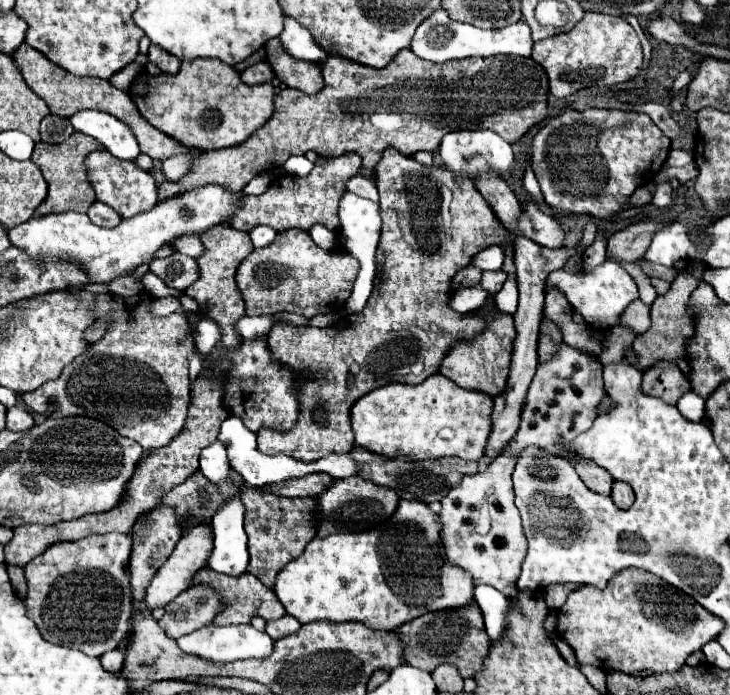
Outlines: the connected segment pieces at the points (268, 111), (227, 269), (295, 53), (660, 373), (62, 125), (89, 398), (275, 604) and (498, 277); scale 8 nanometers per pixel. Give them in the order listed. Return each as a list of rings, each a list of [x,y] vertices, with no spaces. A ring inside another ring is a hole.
[[[210,58],[182,62],[176,76],[158,74],[150,78],[142,72],[130,86],[130,96],[154,128],[188,148],[200,150],[238,146],[274,114],[274,86],[270,82],[248,86],[232,66]]]
[[[214,226],[214,230],[208,230],[206,234],[200,234],[204,246],[206,246],[206,254],[202,254],[202,258],[198,258],[198,266],[200,266],[200,278],[186,288],[186,296],[194,298],[200,306],[200,314],[206,314],[210,318],[214,318],[220,328],[222,328],[222,340],[216,344],[216,350],[212,354],[218,354],[218,350],[224,348],[236,348],[240,346],[242,338],[236,334],[234,330],[234,322],[244,314],[244,300],[240,296],[240,290],[236,286],[236,268],[238,264],[254,250],[252,240],[246,232],[234,230],[232,226]]]
[[[284,16],[284,30],[278,38],[292,58],[314,64],[322,64],[328,58],[328,54],[316,44],[312,34],[308,30],[302,30],[302,24],[296,22],[296,18],[292,16]]]
[[[660,362],[650,368],[642,378],[642,394],[664,400],[666,404],[676,404],[678,398],[690,390],[690,382],[678,370],[678,366],[670,366]]]
[[[48,114],[40,122],[40,138],[42,138],[42,142],[64,142],[72,132],[74,132],[74,128],[70,126],[68,118],[62,118],[62,116]]]
[[[146,292],[128,298],[116,294],[94,294],[94,302],[88,308],[90,316],[94,320],[110,318],[104,338],[100,342],[90,344],[86,352],[82,352],[68,366],[64,366],[62,374],[56,380],[42,384],[38,390],[22,394],[26,406],[32,412],[38,412],[46,418],[90,416],[108,422],[122,436],[136,440],[146,452],[168,446],[184,430],[184,422],[188,418],[190,406],[188,360],[196,352],[196,342],[186,314],[172,312],[168,316],[154,316],[150,306],[152,298]]]
[[[202,568],[194,576],[194,584],[198,584],[198,582],[210,584],[218,592],[218,596],[222,598],[222,602],[224,602],[224,610],[214,618],[214,624],[218,624],[218,626],[226,626],[226,624],[248,624],[254,614],[262,616],[264,620],[276,620],[276,618],[282,618],[286,614],[282,602],[274,594],[274,590],[272,588],[266,588],[266,584],[262,584],[252,574],[242,574],[242,576],[234,578],[234,576],[222,576],[222,574],[218,574],[218,572],[210,570],[210,568]]]
[[[486,270],[486,272],[482,272],[480,286],[486,288],[490,292],[490,296],[494,296],[502,288],[504,282],[506,282],[506,272],[504,270]]]

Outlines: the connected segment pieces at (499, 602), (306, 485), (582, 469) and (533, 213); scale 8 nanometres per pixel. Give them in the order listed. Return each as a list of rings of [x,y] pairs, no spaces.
[[[476,586],[474,600],[484,614],[484,624],[486,624],[486,632],[488,632],[490,640],[494,644],[500,642],[508,630],[506,612],[510,608],[510,600],[490,586]]]
[[[306,474],[302,478],[290,478],[286,482],[278,484],[266,484],[262,488],[264,492],[272,492],[276,496],[286,496],[286,498],[296,498],[296,496],[310,496],[322,490],[322,486],[328,486],[332,480],[328,474]]]
[[[578,460],[578,462],[574,464],[574,468],[576,468],[578,476],[582,478],[582,482],[584,482],[590,490],[594,490],[594,492],[598,492],[598,494],[602,494],[602,496],[610,496],[614,478],[612,478],[604,468],[600,468],[598,464],[588,462],[588,460]]]
[[[526,204],[520,222],[518,222],[518,232],[522,232],[526,238],[532,238],[536,244],[546,246],[546,248],[560,248],[564,240],[564,232],[560,224],[544,214],[536,204]]]

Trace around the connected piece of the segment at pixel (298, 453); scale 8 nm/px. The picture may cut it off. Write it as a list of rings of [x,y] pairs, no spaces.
[[[386,150],[382,162],[378,162],[376,186],[380,192],[384,228],[376,252],[374,290],[364,310],[350,314],[340,328],[290,326],[286,322],[278,322],[276,326],[272,326],[268,334],[268,344],[274,356],[300,374],[302,410],[294,432],[274,434],[274,430],[262,430],[262,434],[258,434],[258,450],[262,454],[286,452],[296,460],[316,462],[318,458],[324,458],[328,454],[350,452],[354,448],[354,434],[348,414],[360,396],[390,382],[402,382],[402,384],[424,382],[428,376],[440,370],[442,358],[450,352],[454,344],[476,338],[488,326],[486,322],[492,320],[492,314],[498,312],[492,298],[490,304],[470,314],[460,314],[450,306],[452,292],[456,292],[456,288],[452,286],[454,274],[466,268],[480,250],[498,244],[502,238],[512,238],[498,222],[488,202],[476,190],[476,186],[472,182],[458,184],[454,180],[454,174],[450,174],[446,168],[420,166],[414,158],[406,158],[396,150]]]

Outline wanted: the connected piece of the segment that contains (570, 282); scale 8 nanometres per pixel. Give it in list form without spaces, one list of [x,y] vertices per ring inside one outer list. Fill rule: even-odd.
[[[606,260],[604,264],[596,266],[592,272],[586,272],[586,274],[582,272],[572,274],[572,272],[566,272],[564,268],[554,270],[548,276],[548,284],[554,284],[564,292],[572,308],[576,308],[582,314],[585,323],[593,330],[606,330],[618,324],[628,304],[638,298],[638,288],[632,276],[618,262],[610,262],[610,260]]]

